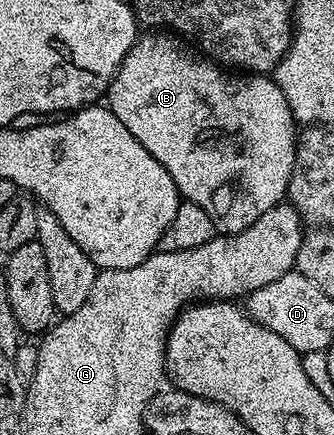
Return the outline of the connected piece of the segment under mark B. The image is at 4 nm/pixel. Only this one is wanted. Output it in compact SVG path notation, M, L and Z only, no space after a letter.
M142 35L133 43L109 84L107 106L135 134L143 150L171 174L182 197L207 210L218 233L242 232L255 218L267 214L267 210L286 199L299 132L291 106L287 106L287 98L283 98L276 79L265 74L234 74L222 70L204 55L184 48L176 35L168 35Z

